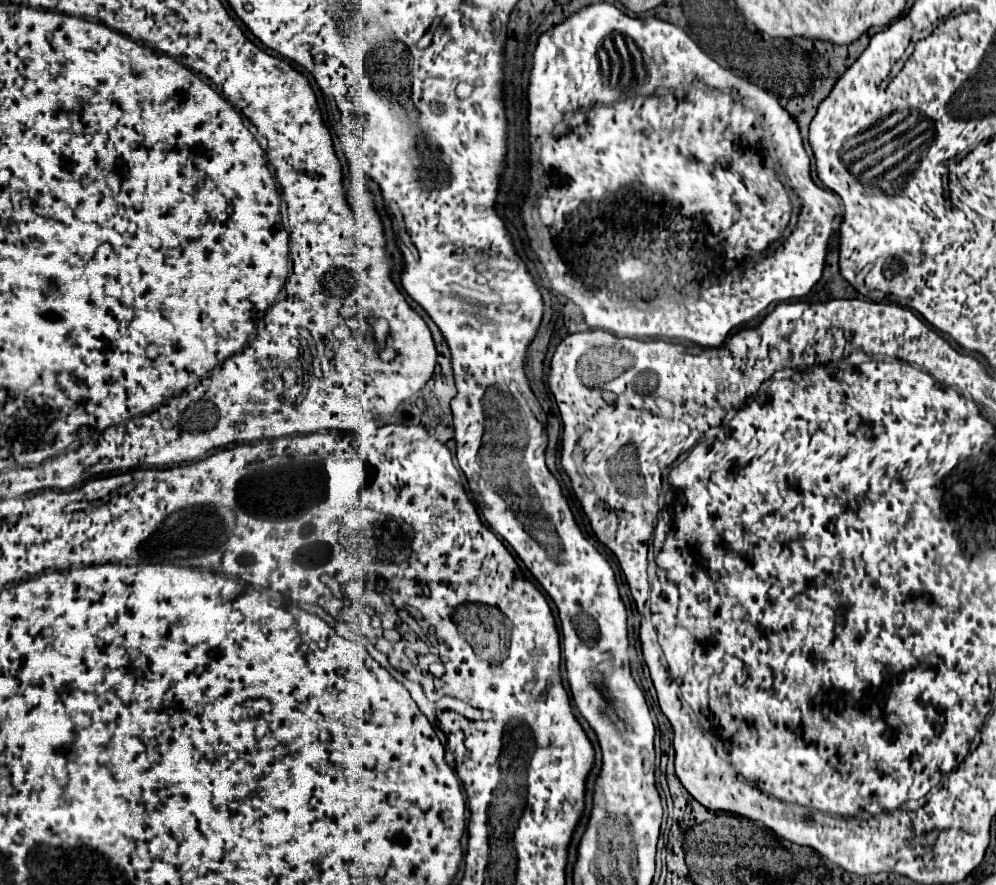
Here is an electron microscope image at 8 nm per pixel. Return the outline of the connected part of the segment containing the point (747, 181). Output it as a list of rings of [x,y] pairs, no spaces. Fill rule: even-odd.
[[[600,2],[600,4],[590,4],[590,6],[584,6],[584,8],[582,8],[582,10],[578,10],[578,12],[574,12],[574,14],[570,14],[570,16],[568,16],[568,18],[564,18],[564,20],[562,20],[562,22],[560,22],[560,24],[556,24],[556,26],[552,26],[552,28],[548,28],[548,30],[546,30],[546,32],[544,32],[544,34],[542,34],[542,36],[540,36],[540,38],[538,38],[538,42],[536,42],[536,48],[534,48],[534,54],[532,54],[532,68],[530,68],[530,78],[528,78],[528,86],[526,86],[526,94],[528,94],[528,104],[529,104],[529,112],[528,112],[528,122],[529,122],[529,143],[530,143],[530,166],[531,166],[531,170],[530,170],[530,184],[532,184],[532,185],[531,185],[531,186],[533,186],[533,187],[532,187],[532,193],[531,193],[531,194],[533,194],[533,195],[530,195],[530,185],[529,185],[529,193],[528,193],[528,195],[527,195],[527,196],[526,196],[526,199],[525,199],[525,201],[524,201],[524,203],[523,203],[523,204],[522,204],[522,206],[521,206],[521,210],[522,210],[522,219],[523,219],[523,222],[524,222],[524,226],[525,226],[525,229],[526,229],[526,231],[527,231],[527,234],[528,234],[528,236],[529,236],[529,238],[530,238],[530,245],[531,245],[531,248],[532,248],[532,249],[533,249],[533,251],[534,251],[534,252],[535,252],[535,254],[536,254],[536,256],[537,256],[537,258],[538,258],[538,260],[539,260],[539,261],[540,261],[540,262],[541,262],[541,263],[542,263],[542,264],[543,264],[543,267],[544,267],[544,269],[545,269],[545,272],[546,272],[546,274],[547,274],[547,277],[548,277],[548,279],[549,279],[549,281],[550,281],[550,288],[551,288],[551,290],[552,290],[552,292],[554,292],[554,294],[560,294],[560,296],[564,296],[564,298],[568,298],[568,300],[572,300],[572,302],[574,302],[574,304],[576,304],[576,306],[578,306],[578,308],[580,308],[580,312],[582,312],[582,316],[584,316],[584,322],[586,322],[586,326],[587,326],[587,329],[586,329],[586,330],[588,330],[588,329],[590,329],[590,330],[595,330],[595,329],[601,329],[601,328],[602,328],[602,330],[606,330],[606,332],[610,332],[610,334],[616,334],[616,336],[628,336],[628,338],[668,338],[668,340],[674,340],[674,338],[678,338],[678,340],[688,340],[688,342],[694,342],[694,344],[698,344],[698,346],[706,346],[706,348],[714,348],[714,346],[720,346],[720,344],[722,344],[722,342],[724,342],[724,340],[726,340],[726,338],[728,338],[728,334],[730,334],[730,332],[732,332],[732,330],[734,330],[734,328],[738,328],[738,326],[742,326],[742,324],[748,324],[748,322],[752,322],[752,320],[756,320],[756,318],[758,318],[758,316],[762,316],[762,314],[764,314],[764,312],[766,312],[766,310],[768,310],[768,306],[770,306],[770,304],[780,304],[780,302],[784,302],[784,300],[794,300],[794,298],[804,298],[804,296],[808,296],[808,294],[810,294],[810,292],[812,292],[812,288],[814,288],[814,286],[816,286],[816,284],[818,284],[818,282],[820,282],[820,278],[822,278],[822,274],[824,274],[824,266],[826,266],[826,254],[828,254],[828,240],[830,240],[830,234],[832,234],[832,222],[834,222],[834,218],[836,218],[836,216],[838,216],[838,215],[841,215],[841,214],[843,214],[843,211],[844,211],[844,207],[843,207],[843,204],[842,204],[842,198],[840,198],[840,196],[838,196],[838,194],[834,194],[834,192],[832,192],[832,190],[826,190],[826,192],[824,192],[824,190],[822,190],[822,186],[816,186],[816,184],[814,184],[814,182],[812,182],[812,176],[810,176],[810,156],[808,156],[808,154],[806,154],[806,150],[804,150],[804,144],[802,144],[802,136],[800,136],[800,130],[799,130],[799,127],[798,127],[798,124],[797,124],[797,122],[796,122],[796,120],[795,120],[795,119],[794,119],[794,118],[793,118],[793,117],[792,117],[792,116],[791,116],[791,115],[790,115],[790,114],[789,114],[789,113],[788,113],[788,112],[787,112],[787,111],[786,111],[786,110],[785,110],[785,109],[784,109],[784,108],[782,108],[782,107],[781,107],[781,105],[780,105],[780,104],[779,104],[779,102],[778,102],[778,98],[776,98],[776,96],[774,96],[774,95],[773,95],[773,94],[772,94],[772,93],[771,93],[771,92],[768,92],[768,90],[764,90],[764,89],[762,89],[762,88],[758,88],[758,86],[754,86],[754,84],[750,84],[750,82],[746,82],[746,80],[742,80],[742,78],[736,78],[736,76],[734,76],[734,74],[732,74],[732,72],[730,72],[730,70],[726,70],[726,68],[722,68],[722,66],[718,66],[718,64],[716,64],[716,62],[714,62],[714,60],[712,60],[712,58],[710,58],[710,56],[706,56],[706,54],[704,54],[704,52],[702,52],[702,48],[700,48],[700,46],[698,46],[698,44],[696,44],[696,42],[694,42],[694,40],[692,40],[692,38],[690,38],[690,36],[688,36],[688,34],[686,34],[686,32],[684,32],[684,30],[682,30],[682,28],[680,28],[680,26],[674,26],[674,24],[670,24],[670,22],[664,22],[664,20],[660,20],[660,18],[654,18],[654,16],[648,16],[648,18],[634,18],[634,16],[628,16],[628,14],[624,14],[624,12],[620,12],[620,10],[618,10],[618,8],[616,8],[616,6],[614,6],[614,4],[608,4],[608,2]],[[614,34],[620,34],[620,36],[622,36],[622,38],[632,38],[632,42],[634,42],[634,44],[636,44],[636,48],[638,48],[638,50],[640,50],[640,72],[638,72],[638,70],[636,70],[636,64],[634,64],[634,56],[632,56],[632,52],[630,52],[630,50],[628,50],[628,46],[626,46],[626,48],[624,48],[624,58],[622,58],[622,54],[620,54],[620,52],[618,52],[618,48],[616,48],[616,42],[614,42]],[[696,78],[700,78],[700,80],[702,80],[702,82],[704,82],[704,84],[706,84],[706,86],[708,86],[708,88],[706,88],[706,90],[702,90],[702,88],[692,88],[692,86],[694,86],[694,80],[696,80]],[[788,174],[790,174],[790,180],[786,180],[786,184],[790,184],[790,186],[786,186],[786,184],[784,184],[784,180],[782,180],[782,176],[786,176],[786,178],[788,178]],[[792,192],[796,192],[796,194],[798,194],[798,196],[800,196],[800,202],[802,202],[802,212],[800,212],[800,222],[798,222],[798,226],[796,226],[796,228],[794,228],[794,230],[792,230],[792,232],[790,232],[790,230],[788,230],[788,228],[790,228],[790,218],[792,218],[792,210],[794,210],[794,206],[792,206]]]

